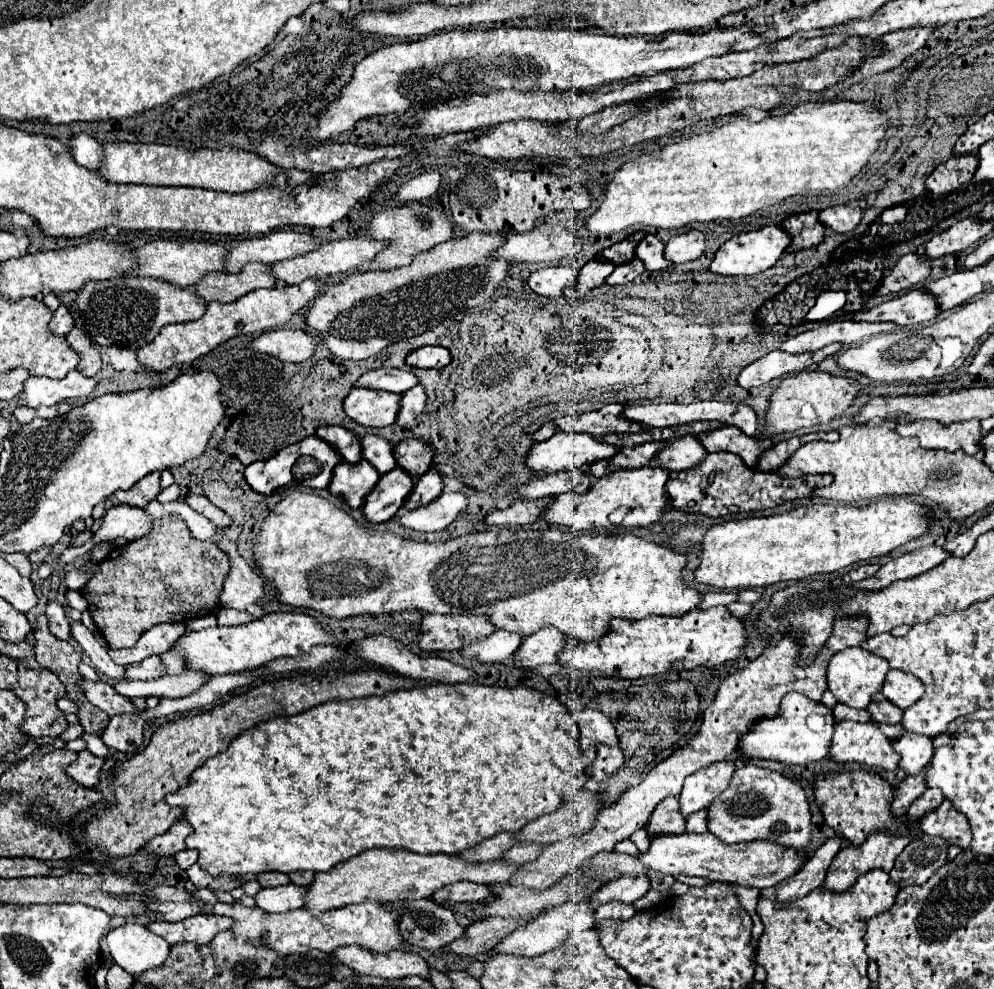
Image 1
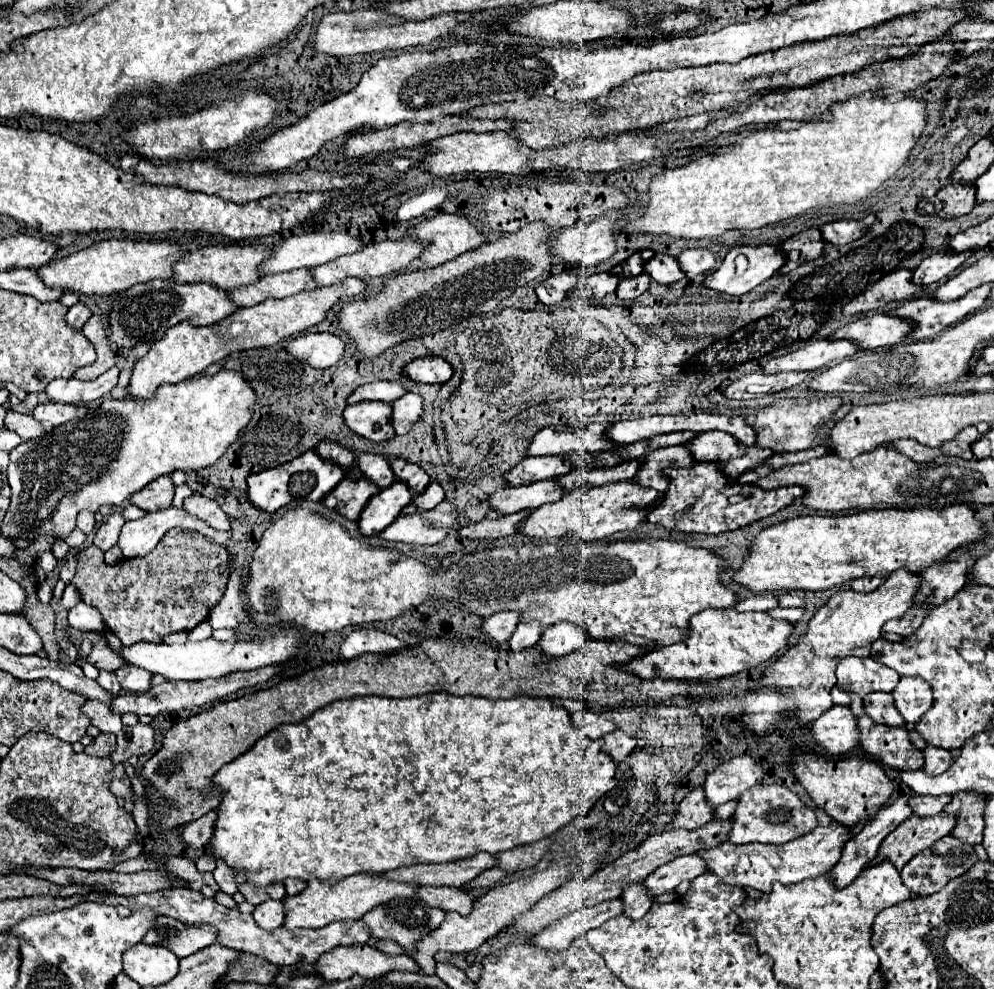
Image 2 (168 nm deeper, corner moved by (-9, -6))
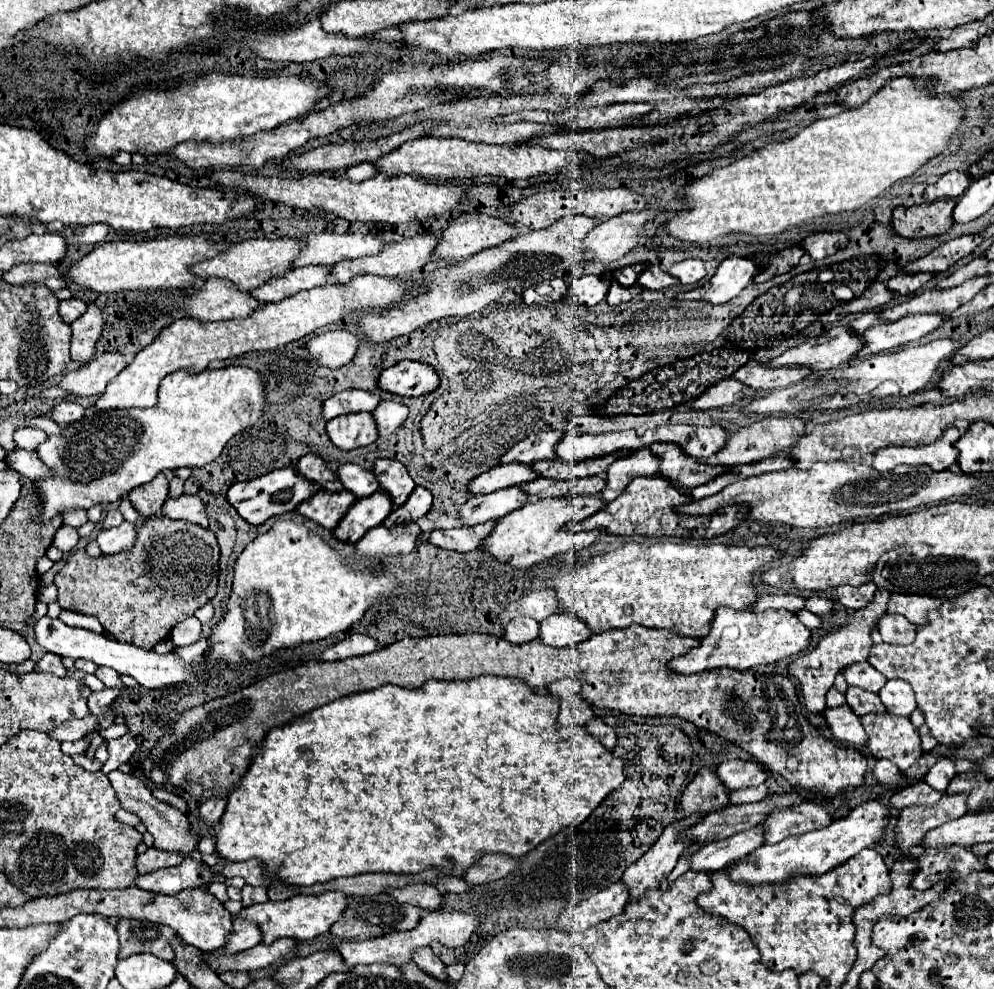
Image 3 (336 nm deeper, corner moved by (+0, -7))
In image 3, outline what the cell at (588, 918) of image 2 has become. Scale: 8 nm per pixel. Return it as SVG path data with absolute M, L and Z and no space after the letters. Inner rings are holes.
M616 882L598 894L582 900L568 910L564 910L556 922L560 932L584 932L590 926L596 926L612 916L618 916L628 904L628 890L622 882Z

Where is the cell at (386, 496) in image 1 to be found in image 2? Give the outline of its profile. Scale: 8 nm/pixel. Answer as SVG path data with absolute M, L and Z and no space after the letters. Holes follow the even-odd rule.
M395 481L391 487L379 491L369 499L365 505L363 513L359 515L359 533L369 537L369 535L379 535L385 527L389 527L401 513L405 505L411 501L411 491L405 483Z

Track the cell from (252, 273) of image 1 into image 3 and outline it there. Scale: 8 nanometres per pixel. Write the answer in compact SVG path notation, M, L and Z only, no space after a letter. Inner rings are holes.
M302 266L294 268L284 276L270 278L260 288L250 290L258 302L280 302L288 296L294 296L300 290L310 290L316 286L324 286L328 282L328 266Z

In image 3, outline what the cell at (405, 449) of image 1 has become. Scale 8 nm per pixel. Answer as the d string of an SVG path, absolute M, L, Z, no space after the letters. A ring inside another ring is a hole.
M386 458L376 460L374 474L380 482L380 488L392 496L394 506L404 504L408 500L408 496L412 494L412 490L416 488L408 470L398 460L386 460Z

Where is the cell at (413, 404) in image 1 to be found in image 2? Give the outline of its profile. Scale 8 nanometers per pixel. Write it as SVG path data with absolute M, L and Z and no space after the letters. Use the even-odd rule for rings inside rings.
M405 393L405 397L393 401L391 407L393 407L391 425L395 429L395 435L405 435L411 429L411 425L421 417L423 399L415 393Z

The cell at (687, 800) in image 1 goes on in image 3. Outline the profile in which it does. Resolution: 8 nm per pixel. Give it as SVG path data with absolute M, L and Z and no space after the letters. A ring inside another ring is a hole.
M726 760L716 766L716 776L728 790L760 786L766 780L766 774L760 764L750 760Z

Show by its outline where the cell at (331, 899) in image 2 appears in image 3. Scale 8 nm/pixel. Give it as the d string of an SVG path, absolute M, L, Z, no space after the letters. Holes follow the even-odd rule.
M322 892L322 894L298 894L292 896L284 902L264 902L264 904L256 904L256 906L248 906L242 908L240 914L242 918L250 918L252 922L256 922L262 930L262 942L264 944L272 944L278 938L294 938L294 940L312 940L320 934L326 934L330 930L330 926L342 918L346 906L348 906L348 894L344 892Z

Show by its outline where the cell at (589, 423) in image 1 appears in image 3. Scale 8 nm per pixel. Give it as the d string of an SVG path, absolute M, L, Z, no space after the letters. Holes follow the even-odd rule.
M548 430L548 432L538 432L526 436L522 442L512 446L504 456L502 462L520 462L520 464L534 464L538 460L554 460L556 456L556 446L562 442L566 432L562 430Z

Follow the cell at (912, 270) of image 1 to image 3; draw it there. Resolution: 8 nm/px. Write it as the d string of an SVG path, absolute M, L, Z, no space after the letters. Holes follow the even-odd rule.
M874 282L868 290L864 290L864 294L860 298L852 298L842 308L846 312L866 312L866 310L874 310L874 308L884 308L894 298L896 298L896 294L892 294L892 290L888 290L884 282Z

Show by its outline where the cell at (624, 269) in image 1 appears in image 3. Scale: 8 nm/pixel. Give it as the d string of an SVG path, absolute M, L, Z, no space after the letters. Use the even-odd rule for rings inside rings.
M612 282L610 290L608 290L608 296L606 296L606 302L610 306L618 306L622 302L630 302L632 298L634 298L632 288L626 288L626 286L620 286L618 282Z

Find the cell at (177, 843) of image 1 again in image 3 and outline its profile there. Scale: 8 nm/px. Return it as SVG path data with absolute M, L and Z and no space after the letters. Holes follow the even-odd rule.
M212 798L200 804L200 820L206 824L206 828L212 828L214 824L218 824L218 820L224 814L224 808L226 808L226 798Z

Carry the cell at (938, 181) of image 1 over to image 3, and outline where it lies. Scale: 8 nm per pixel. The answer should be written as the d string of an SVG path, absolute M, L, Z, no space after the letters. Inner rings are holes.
M936 200L936 202L910 206L910 208L898 206L894 210L892 226L900 236L906 238L944 234L954 224L952 218L954 206L956 206L954 200Z

